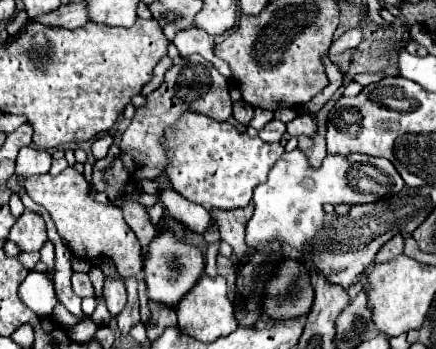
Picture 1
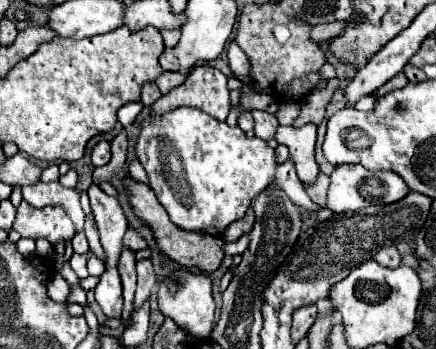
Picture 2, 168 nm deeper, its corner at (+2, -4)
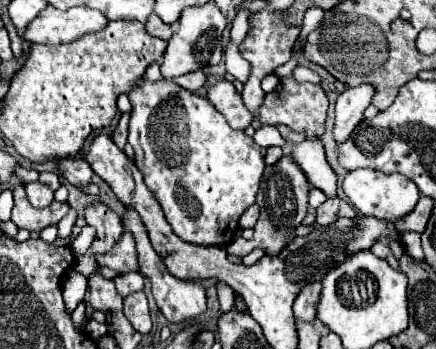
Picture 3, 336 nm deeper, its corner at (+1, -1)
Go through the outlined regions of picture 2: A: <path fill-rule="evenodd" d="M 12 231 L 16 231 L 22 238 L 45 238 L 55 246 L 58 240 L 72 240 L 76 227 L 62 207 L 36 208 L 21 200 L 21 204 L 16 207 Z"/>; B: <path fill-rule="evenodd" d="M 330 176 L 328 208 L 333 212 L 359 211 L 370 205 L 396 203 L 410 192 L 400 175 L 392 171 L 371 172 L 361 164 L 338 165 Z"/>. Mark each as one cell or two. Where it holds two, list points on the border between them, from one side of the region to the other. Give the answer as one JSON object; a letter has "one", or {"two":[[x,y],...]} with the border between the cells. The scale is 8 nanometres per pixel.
{"A":"one","B":"one"}

